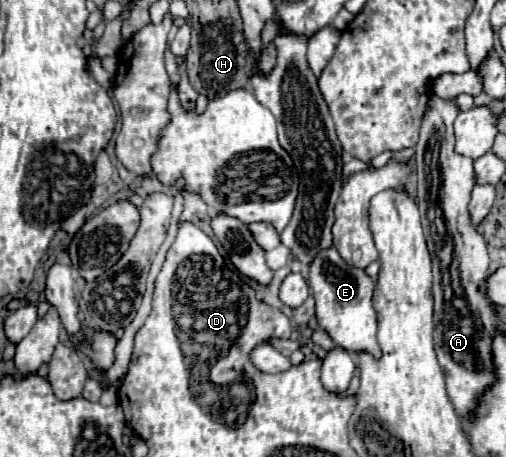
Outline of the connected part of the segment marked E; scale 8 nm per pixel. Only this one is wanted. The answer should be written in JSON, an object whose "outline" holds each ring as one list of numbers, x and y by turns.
{"outline":[[334,247,322,249,310,263,308,285,312,287,316,299,316,319,318,325,332,337,336,345,342,345,348,351,368,351,378,357,380,347,376,341,376,313,372,307,374,281,362,271,346,265]]}

